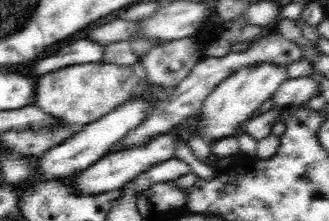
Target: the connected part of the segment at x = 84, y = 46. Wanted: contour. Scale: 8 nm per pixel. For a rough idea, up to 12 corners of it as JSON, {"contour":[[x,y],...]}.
{"contour":[[81,39],[23,72],[37,77],[85,62],[103,62],[106,45]]}

